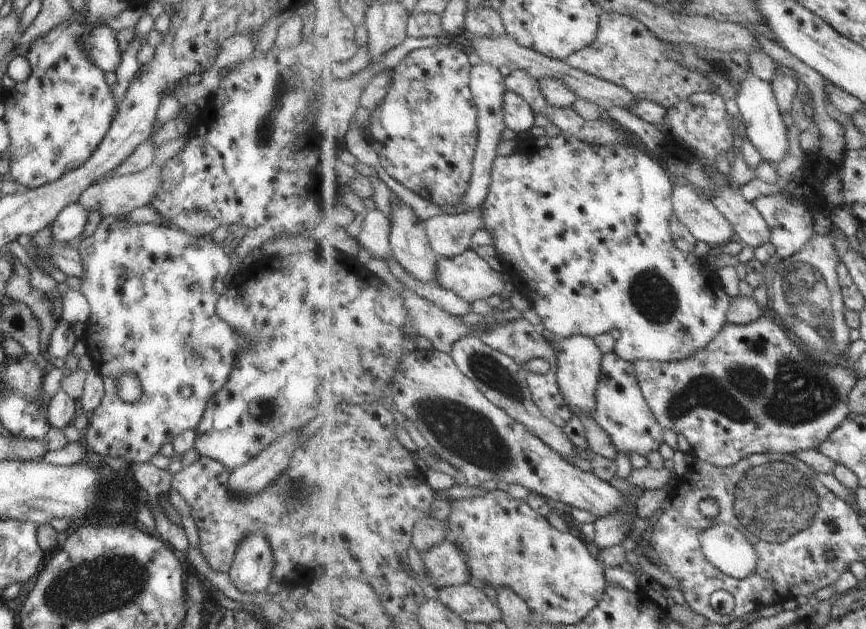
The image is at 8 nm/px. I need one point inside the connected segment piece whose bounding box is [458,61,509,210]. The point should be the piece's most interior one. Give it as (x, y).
(489, 87)

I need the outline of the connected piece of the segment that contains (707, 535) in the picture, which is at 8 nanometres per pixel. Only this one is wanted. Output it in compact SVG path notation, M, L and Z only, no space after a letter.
M715 524L700 534L703 554L726 575L745 579L755 574L760 556L753 540L736 526Z

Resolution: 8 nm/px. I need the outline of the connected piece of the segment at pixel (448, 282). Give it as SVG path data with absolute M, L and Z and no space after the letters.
M475 251L438 260L438 284L456 292L470 303L479 300L500 302L503 280Z

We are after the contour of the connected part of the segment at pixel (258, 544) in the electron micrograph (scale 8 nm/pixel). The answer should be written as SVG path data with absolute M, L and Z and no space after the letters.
M261 533L247 535L238 542L227 574L239 592L257 592L269 584L272 554Z

